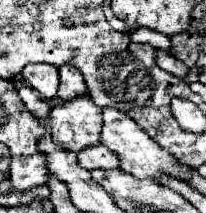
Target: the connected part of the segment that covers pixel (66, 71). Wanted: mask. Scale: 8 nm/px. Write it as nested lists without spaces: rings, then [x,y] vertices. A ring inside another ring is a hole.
[[[62,65],[60,69],[60,87],[58,97],[64,101],[72,101],[74,97],[80,97],[86,93],[86,85],[82,79],[82,73],[72,65]]]

